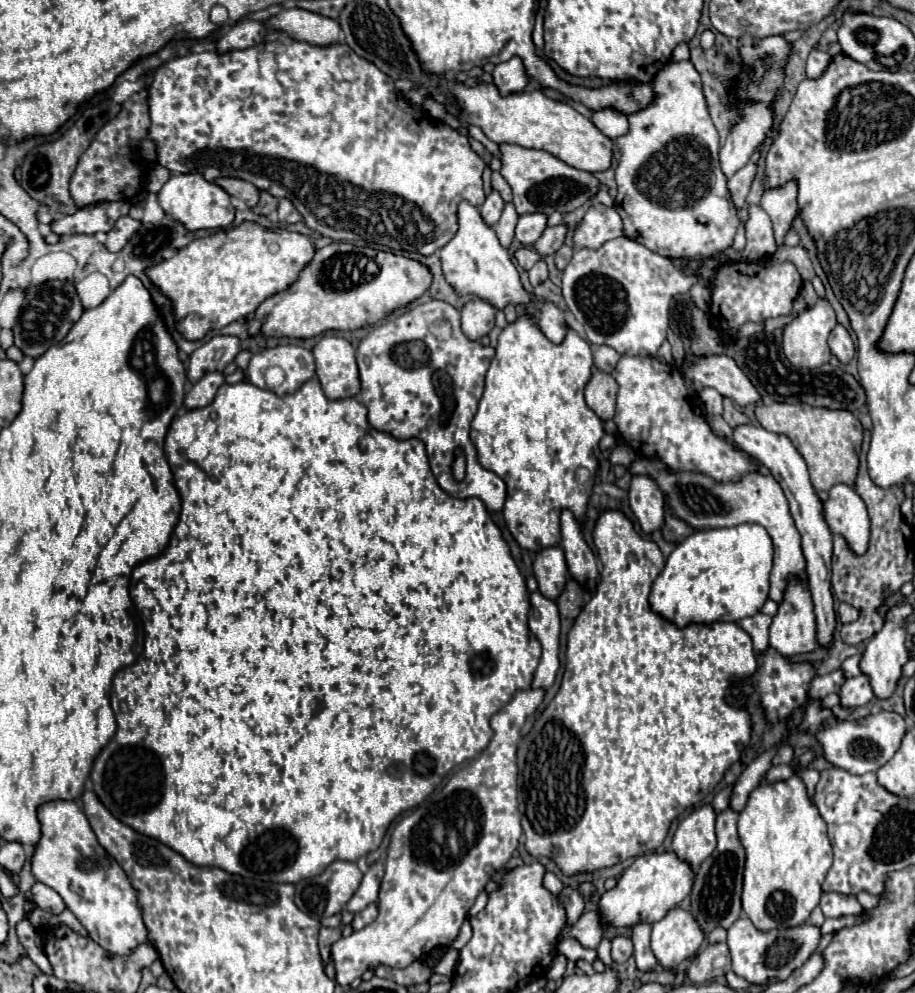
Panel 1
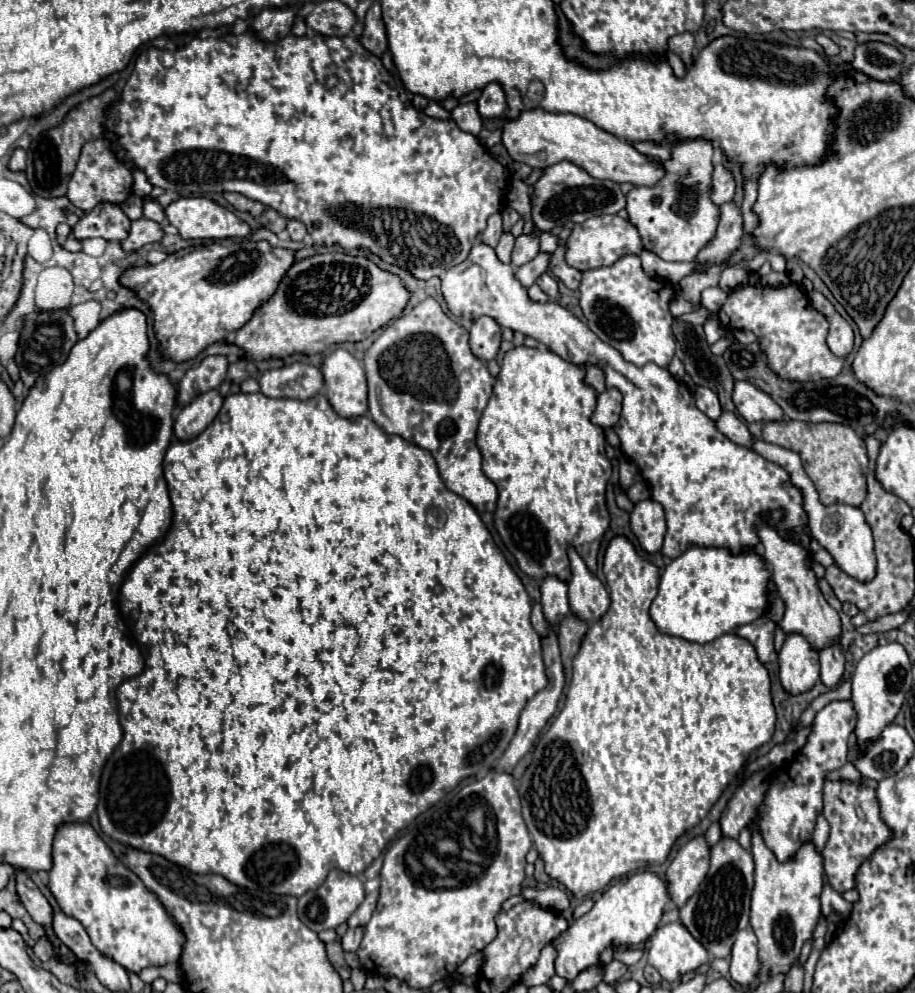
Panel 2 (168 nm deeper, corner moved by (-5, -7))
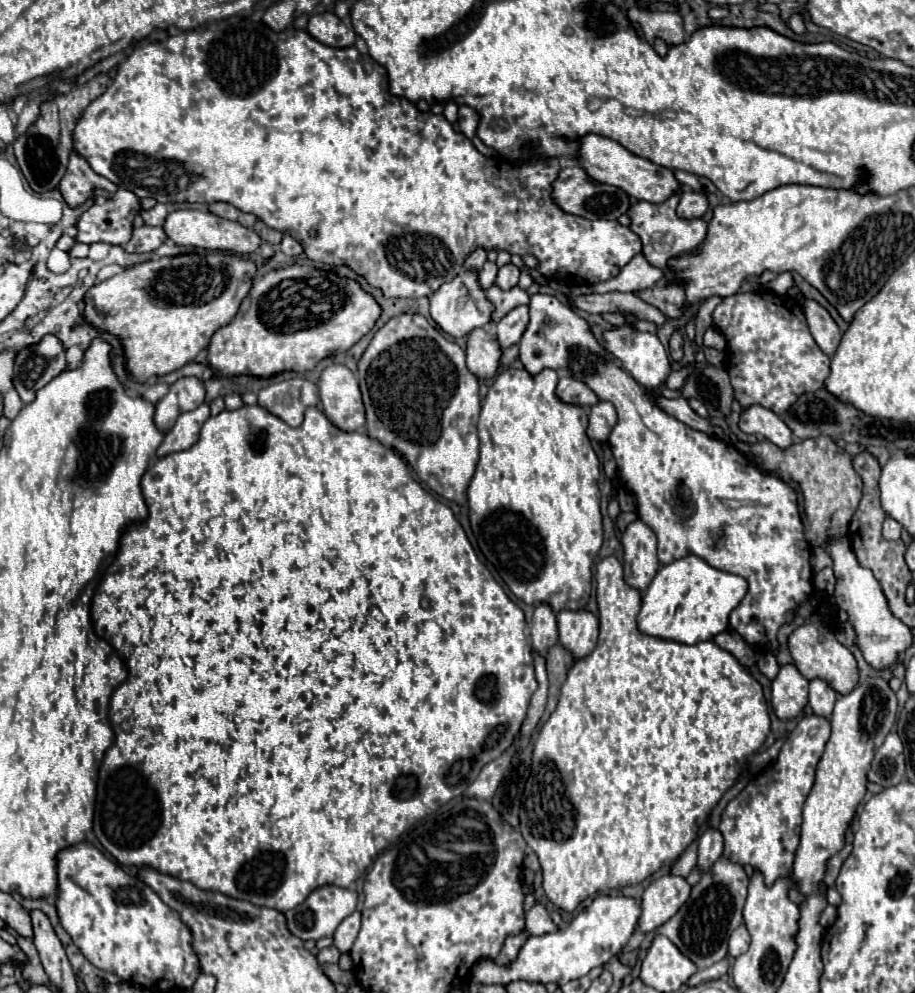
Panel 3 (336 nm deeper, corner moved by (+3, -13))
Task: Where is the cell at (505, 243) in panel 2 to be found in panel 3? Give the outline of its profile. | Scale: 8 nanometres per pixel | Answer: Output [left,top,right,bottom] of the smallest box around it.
[479,260,499,290]

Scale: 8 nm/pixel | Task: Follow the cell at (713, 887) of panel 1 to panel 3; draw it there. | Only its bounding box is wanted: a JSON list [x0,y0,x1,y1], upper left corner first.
[655,856,749,968]

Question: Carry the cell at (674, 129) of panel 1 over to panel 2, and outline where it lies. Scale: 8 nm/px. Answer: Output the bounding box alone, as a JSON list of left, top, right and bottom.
[627,140,719,262]

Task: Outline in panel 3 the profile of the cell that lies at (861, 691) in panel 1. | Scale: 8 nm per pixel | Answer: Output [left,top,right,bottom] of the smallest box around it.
[719,714,829,886]

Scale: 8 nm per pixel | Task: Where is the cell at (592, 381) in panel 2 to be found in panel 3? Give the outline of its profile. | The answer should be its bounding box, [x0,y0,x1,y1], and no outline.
[557,376,599,406]

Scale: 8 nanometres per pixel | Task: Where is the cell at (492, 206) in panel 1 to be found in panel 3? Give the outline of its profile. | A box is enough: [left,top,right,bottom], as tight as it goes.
[465,248,487,270]

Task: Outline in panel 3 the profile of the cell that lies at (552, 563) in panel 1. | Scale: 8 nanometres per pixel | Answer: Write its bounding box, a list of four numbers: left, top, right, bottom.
[531,604,559,654]

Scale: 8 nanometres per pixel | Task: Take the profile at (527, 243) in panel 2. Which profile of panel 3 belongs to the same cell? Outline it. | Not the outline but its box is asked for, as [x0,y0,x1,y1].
[497,264,519,290]

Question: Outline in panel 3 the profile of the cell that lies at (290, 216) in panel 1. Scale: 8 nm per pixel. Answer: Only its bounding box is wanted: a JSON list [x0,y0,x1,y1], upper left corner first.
[279,234,303,256]

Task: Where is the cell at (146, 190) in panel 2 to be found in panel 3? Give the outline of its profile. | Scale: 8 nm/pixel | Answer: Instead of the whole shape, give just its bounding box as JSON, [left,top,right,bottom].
[77,188,141,246]

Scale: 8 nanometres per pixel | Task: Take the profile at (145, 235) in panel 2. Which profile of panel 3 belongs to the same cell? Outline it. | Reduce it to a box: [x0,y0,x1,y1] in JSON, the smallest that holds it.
[123,226,167,254]

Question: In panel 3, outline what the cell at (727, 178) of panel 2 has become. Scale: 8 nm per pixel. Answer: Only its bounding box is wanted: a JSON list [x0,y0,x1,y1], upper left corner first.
[677,188,709,218]

